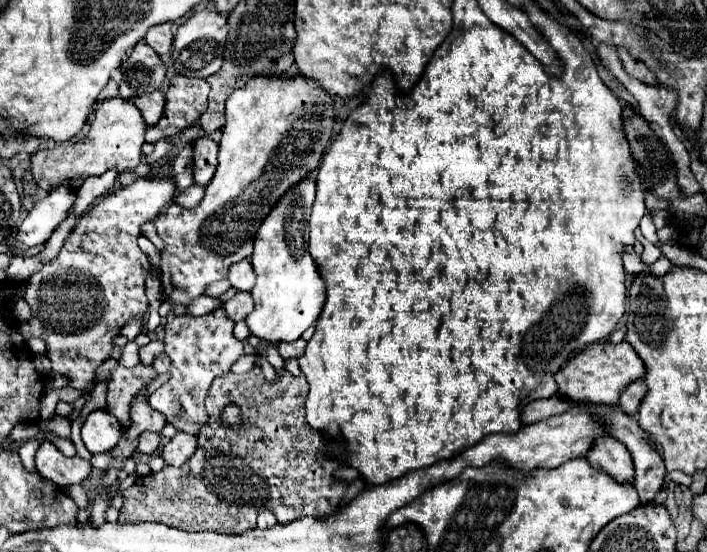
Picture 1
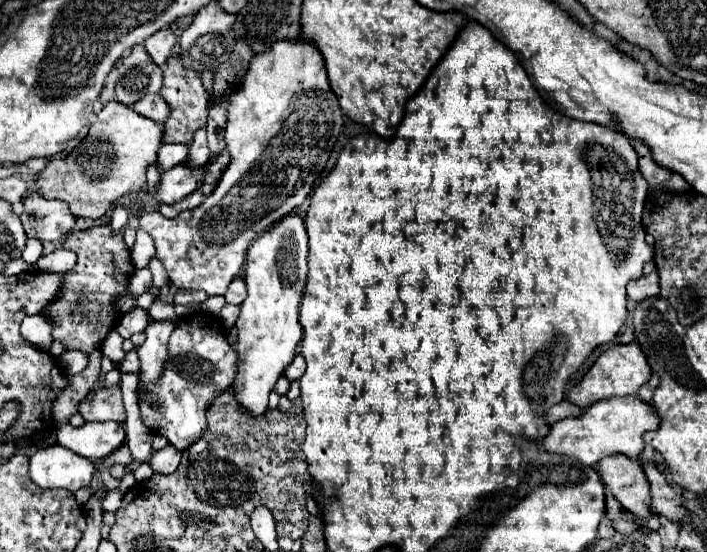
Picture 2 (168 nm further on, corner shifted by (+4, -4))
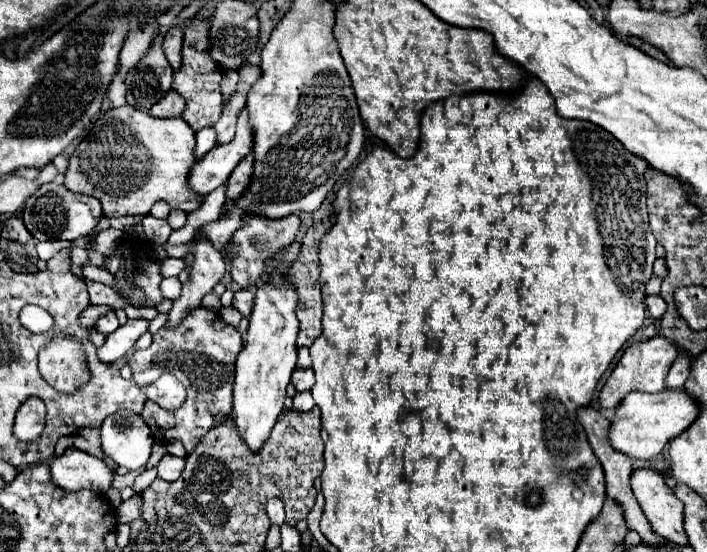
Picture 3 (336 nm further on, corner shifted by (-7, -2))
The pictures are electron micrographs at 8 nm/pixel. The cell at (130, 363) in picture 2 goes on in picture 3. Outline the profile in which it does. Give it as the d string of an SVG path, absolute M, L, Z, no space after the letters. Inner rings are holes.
M198 307L184 319L184 323L176 331L164 327L154 335L148 349L132 353L128 365L132 369L132 379L140 387L148 387L162 375L162 371L170 371L184 383L188 391L184 405L172 413L162 411L156 403L144 405L142 419L152 429L156 441L178 439L184 445L186 453L192 453L202 437L232 413L232 377L234 361L240 349L240 333L232 325L224 323L216 311Z

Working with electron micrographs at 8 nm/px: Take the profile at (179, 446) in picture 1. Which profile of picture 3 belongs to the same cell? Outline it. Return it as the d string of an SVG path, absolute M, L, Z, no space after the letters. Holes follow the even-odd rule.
M166 453L162 457L162 461L158 463L158 477L164 481L176 481L184 471L184 463L186 463L186 459Z

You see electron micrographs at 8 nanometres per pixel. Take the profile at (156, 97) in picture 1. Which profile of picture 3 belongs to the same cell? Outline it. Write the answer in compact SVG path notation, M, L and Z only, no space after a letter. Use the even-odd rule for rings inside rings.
M170 89L170 93L166 93L158 103L152 105L150 115L154 115L154 117L180 117L184 111L184 105L186 105L186 101L176 91Z

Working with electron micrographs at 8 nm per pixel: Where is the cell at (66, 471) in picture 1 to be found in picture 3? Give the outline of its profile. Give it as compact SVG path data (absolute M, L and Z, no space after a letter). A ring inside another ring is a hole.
M68 447L60 457L54 457L50 473L54 485L64 491L92 489L96 493L106 493L114 475L102 459L76 447Z

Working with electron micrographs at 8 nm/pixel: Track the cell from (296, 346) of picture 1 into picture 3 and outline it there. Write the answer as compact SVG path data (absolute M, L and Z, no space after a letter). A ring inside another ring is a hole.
M296 369L292 375L292 383L296 387L296 391L310 391L314 385L314 371L308 369Z

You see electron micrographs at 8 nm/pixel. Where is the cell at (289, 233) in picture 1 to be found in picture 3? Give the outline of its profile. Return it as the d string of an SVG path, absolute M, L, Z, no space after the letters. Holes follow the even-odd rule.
M274 269L268 281L258 287L254 309L250 315L250 327L246 333L244 349L236 359L234 379L234 421L244 437L246 445L256 451L266 441L278 415L282 413L286 399L286 385L298 361L296 337L300 333L300 321L296 317L298 289L288 281L286 273Z

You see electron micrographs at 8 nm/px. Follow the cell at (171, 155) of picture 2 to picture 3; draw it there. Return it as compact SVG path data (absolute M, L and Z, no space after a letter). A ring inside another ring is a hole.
M208 127L208 129L202 129L196 133L196 147L194 147L194 155L196 159L202 159L214 145L216 145L216 137L214 137L214 129Z

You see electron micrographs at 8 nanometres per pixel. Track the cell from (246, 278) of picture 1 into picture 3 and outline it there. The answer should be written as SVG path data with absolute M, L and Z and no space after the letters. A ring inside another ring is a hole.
M240 289L240 291L234 293L234 301L232 301L232 305L234 305L244 317L250 317L252 303L254 303L254 293L252 293L250 289Z

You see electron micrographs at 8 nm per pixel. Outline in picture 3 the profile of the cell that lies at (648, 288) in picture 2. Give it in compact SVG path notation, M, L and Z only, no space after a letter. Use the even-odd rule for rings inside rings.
M646 295L646 307L654 319L660 319L666 313L666 301L662 295Z

